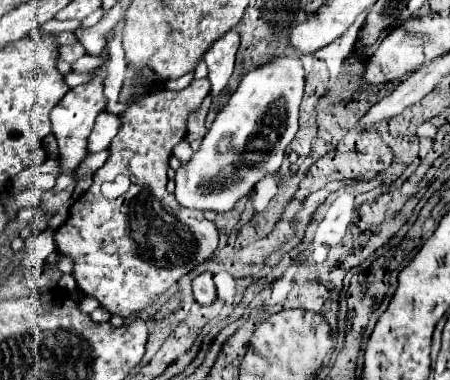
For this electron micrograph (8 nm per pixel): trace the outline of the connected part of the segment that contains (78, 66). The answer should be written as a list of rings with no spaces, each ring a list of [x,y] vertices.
[[[83,55],[79,61],[75,61],[71,67],[79,73],[91,73],[93,69],[97,69],[103,63],[101,57],[93,57],[93,55]]]

